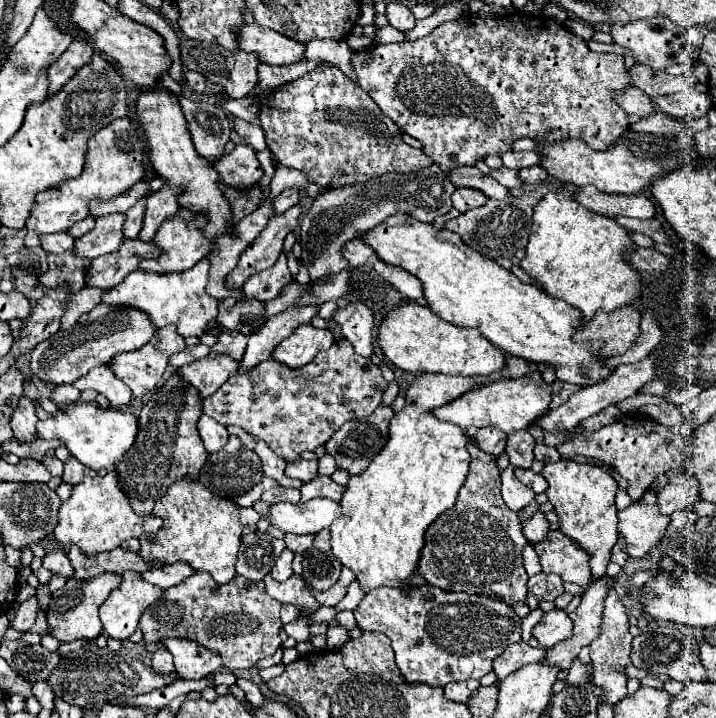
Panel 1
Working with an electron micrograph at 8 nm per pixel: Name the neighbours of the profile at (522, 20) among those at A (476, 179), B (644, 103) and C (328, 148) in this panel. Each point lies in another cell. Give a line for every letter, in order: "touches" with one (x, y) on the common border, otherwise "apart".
A: touches (462, 166)
B: touches (618, 103)
C: touches (379, 106)

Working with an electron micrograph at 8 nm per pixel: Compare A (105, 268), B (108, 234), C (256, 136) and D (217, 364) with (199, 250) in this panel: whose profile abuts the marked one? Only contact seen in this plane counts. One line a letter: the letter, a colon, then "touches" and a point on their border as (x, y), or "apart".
A: touches (152, 258)
B: apart
C: apart
D: apart

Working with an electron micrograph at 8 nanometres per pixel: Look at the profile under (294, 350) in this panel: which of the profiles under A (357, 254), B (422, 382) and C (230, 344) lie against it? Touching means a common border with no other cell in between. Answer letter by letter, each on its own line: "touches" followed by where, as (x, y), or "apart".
A: apart
B: apart
C: apart

